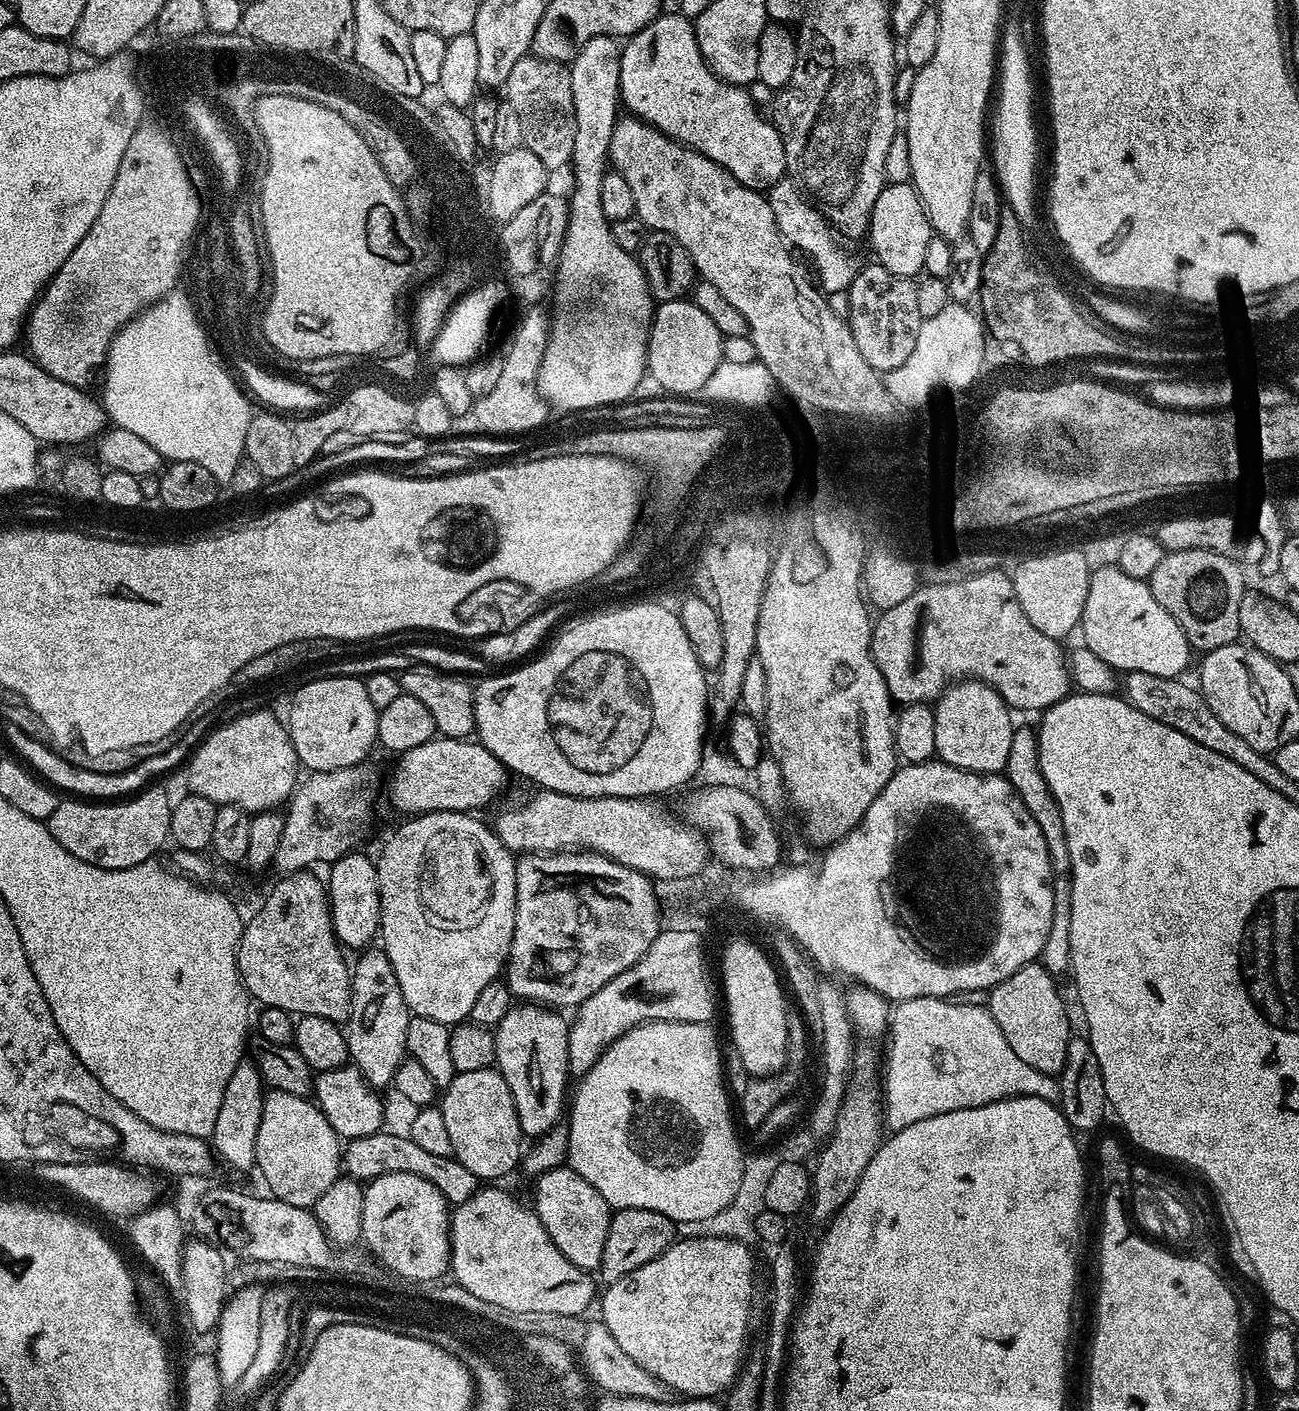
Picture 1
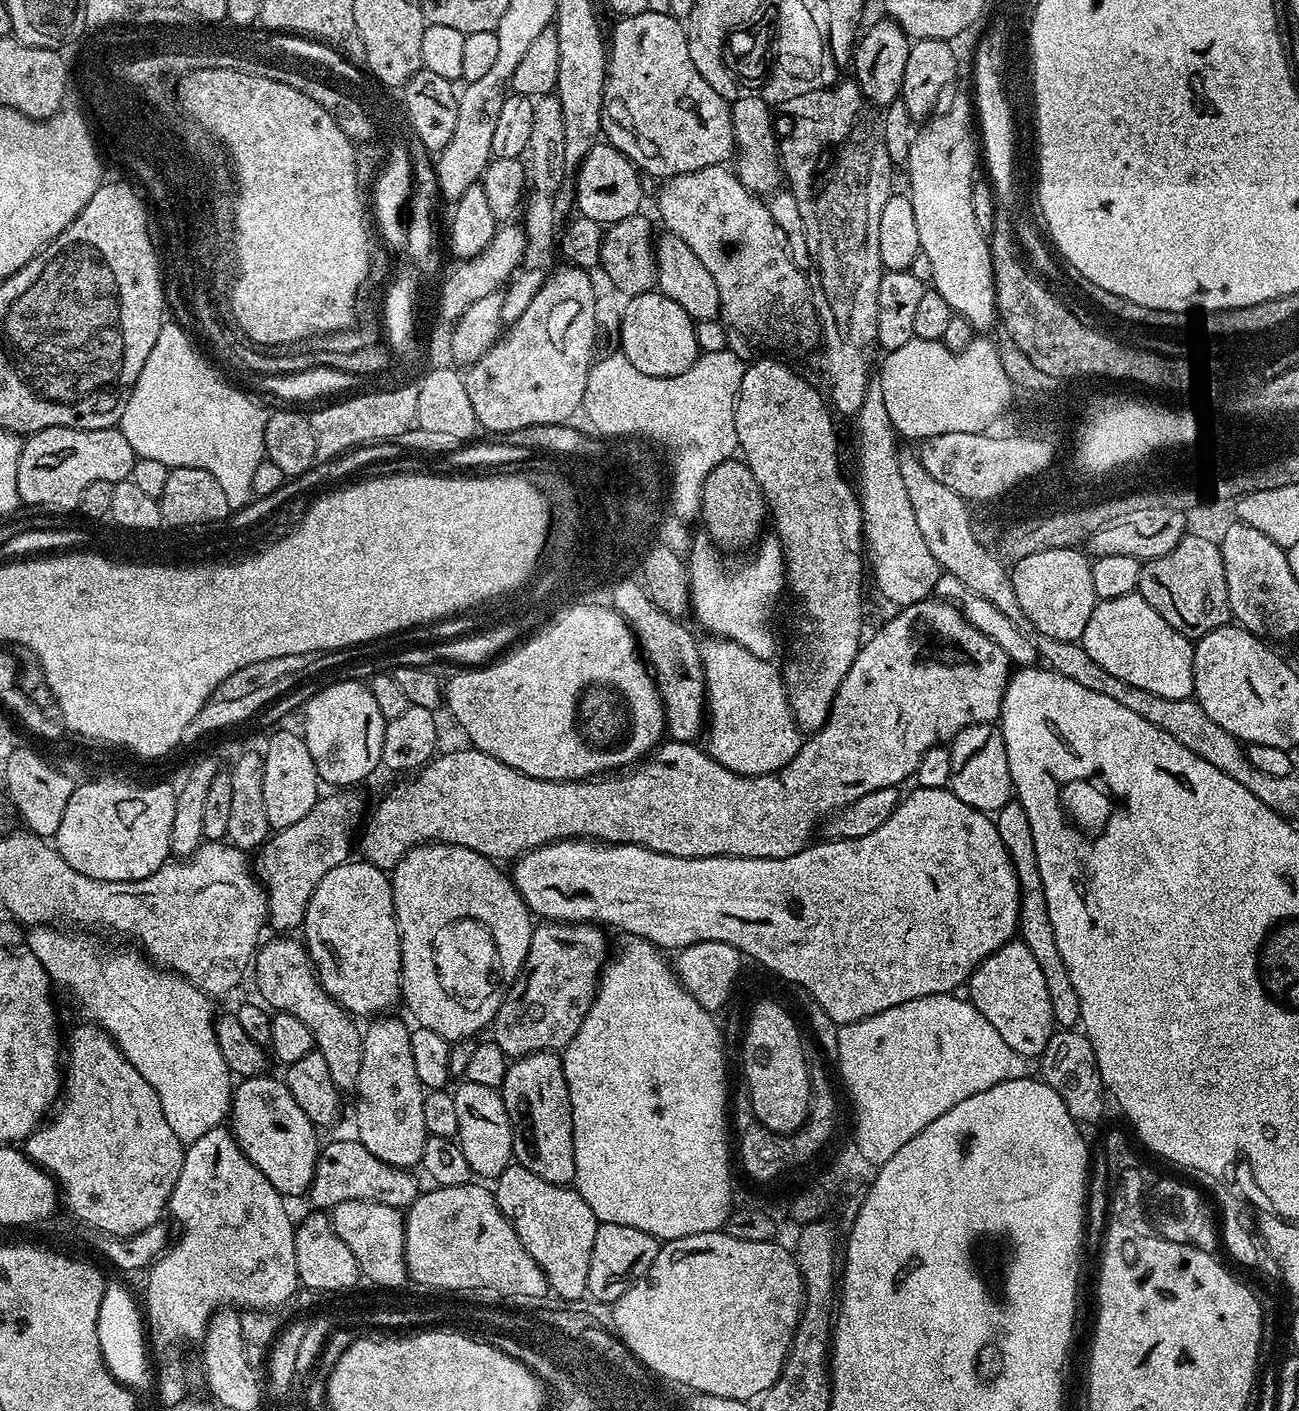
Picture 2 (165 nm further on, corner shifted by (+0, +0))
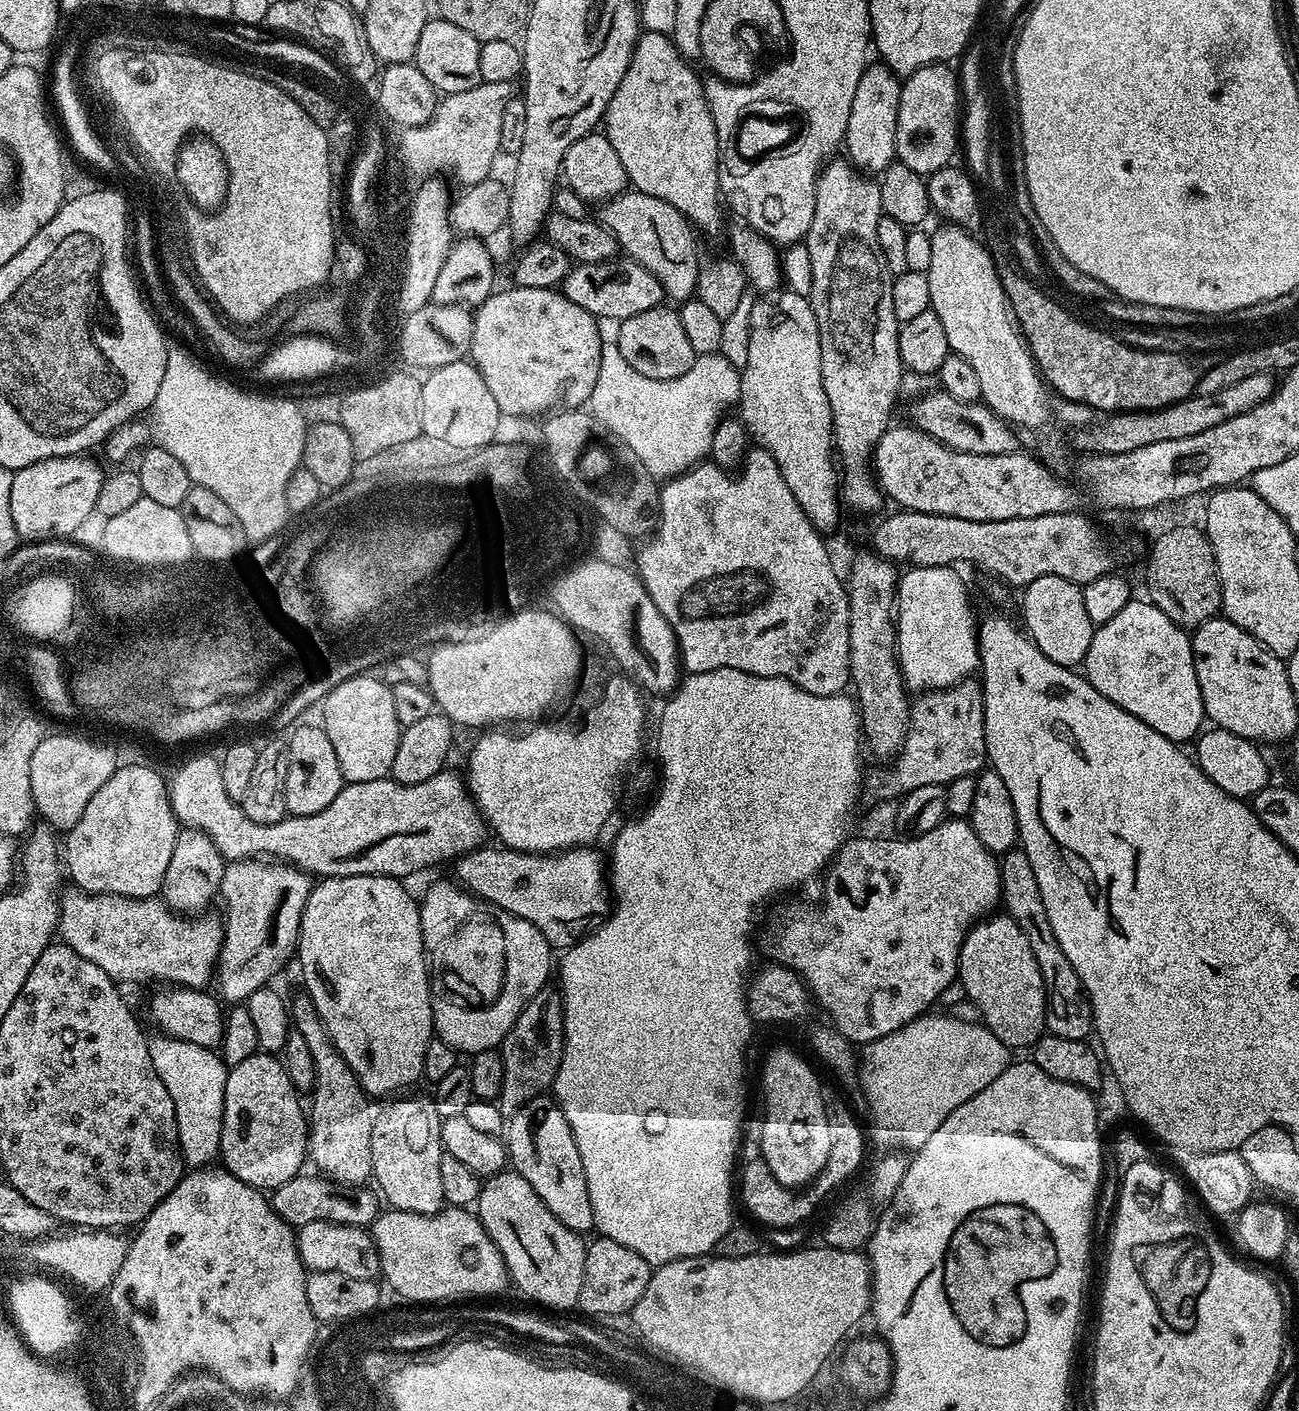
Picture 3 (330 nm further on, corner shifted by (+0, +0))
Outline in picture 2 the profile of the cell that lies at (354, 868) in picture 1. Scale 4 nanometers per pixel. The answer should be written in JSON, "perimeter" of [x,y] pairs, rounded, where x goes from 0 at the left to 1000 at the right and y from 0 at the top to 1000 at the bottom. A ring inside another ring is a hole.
{"perimeter":[[[279,608],[269,609],[266,612],[257,614],[242,631],[236,642],[232,656],[232,668],[237,673],[240,685],[246,692],[249,704],[257,707],[272,721],[289,721],[302,711],[308,709],[308,663],[303,648],[303,636],[299,619],[283,612]]]}

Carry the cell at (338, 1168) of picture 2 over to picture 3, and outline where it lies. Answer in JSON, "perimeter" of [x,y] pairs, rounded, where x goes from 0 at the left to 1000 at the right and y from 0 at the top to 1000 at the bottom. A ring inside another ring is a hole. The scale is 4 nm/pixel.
{"perimeter":[[[239,833],[227,833],[223,835],[223,838],[217,838],[217,841],[209,843],[209,855],[221,867],[232,870],[236,869],[236,866],[254,866],[279,870],[286,868],[286,865],[293,861],[294,850],[286,841],[259,839],[251,833]]]}

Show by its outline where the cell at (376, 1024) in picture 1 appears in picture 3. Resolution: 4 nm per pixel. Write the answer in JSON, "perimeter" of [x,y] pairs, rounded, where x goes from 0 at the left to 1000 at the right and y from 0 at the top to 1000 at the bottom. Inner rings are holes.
{"perimeter":[[[317,775],[299,779],[296,782],[299,783],[286,792],[286,803],[285,804],[286,836],[292,847],[298,853],[299,850],[302,856],[316,860],[333,862],[343,855],[340,835],[338,834],[337,827],[343,819],[339,809],[340,792],[337,787],[334,787],[332,776],[314,776]]]}

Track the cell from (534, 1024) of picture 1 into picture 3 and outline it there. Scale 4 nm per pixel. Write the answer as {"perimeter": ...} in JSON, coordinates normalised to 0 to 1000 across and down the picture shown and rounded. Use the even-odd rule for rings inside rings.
{"perimeter":[[[424,776],[412,777],[405,784],[399,786],[395,791],[390,792],[390,794],[390,813],[390,821],[393,827],[408,841],[411,841],[411,846],[420,852],[420,858],[433,866],[440,873],[452,875],[457,870],[457,858],[454,855],[454,843],[451,843],[451,829],[448,829],[448,821],[445,819],[445,809],[442,809],[442,804],[439,801],[439,795],[436,795],[436,790],[428,782]]]}

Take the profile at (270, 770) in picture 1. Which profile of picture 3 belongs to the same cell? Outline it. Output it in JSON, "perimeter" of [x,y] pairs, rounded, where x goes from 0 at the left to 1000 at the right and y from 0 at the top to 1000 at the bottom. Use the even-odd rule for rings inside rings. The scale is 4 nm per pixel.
{"perimeter":[[[139,586],[135,591],[134,605],[131,605],[131,614],[128,614],[128,622],[125,622],[122,634],[133,646],[142,651],[150,650],[159,644],[157,643],[163,637],[167,637],[173,612],[172,607],[158,590]]]}

